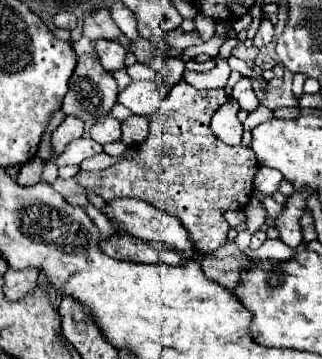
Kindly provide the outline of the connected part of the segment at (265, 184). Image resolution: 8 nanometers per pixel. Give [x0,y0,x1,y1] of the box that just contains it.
[254,166,282,194]

